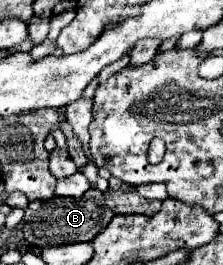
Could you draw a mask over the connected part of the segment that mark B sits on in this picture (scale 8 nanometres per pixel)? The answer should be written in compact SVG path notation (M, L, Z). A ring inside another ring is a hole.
M91 188L81 198L67 198L67 196L55 196L51 200L37 200L29 202L29 208L25 210L23 218L23 234L29 240L31 246L45 248L45 246L57 246L57 244L73 244L73 242L91 242L93 236L97 236L113 218L115 214L105 204L103 192L97 188Z

